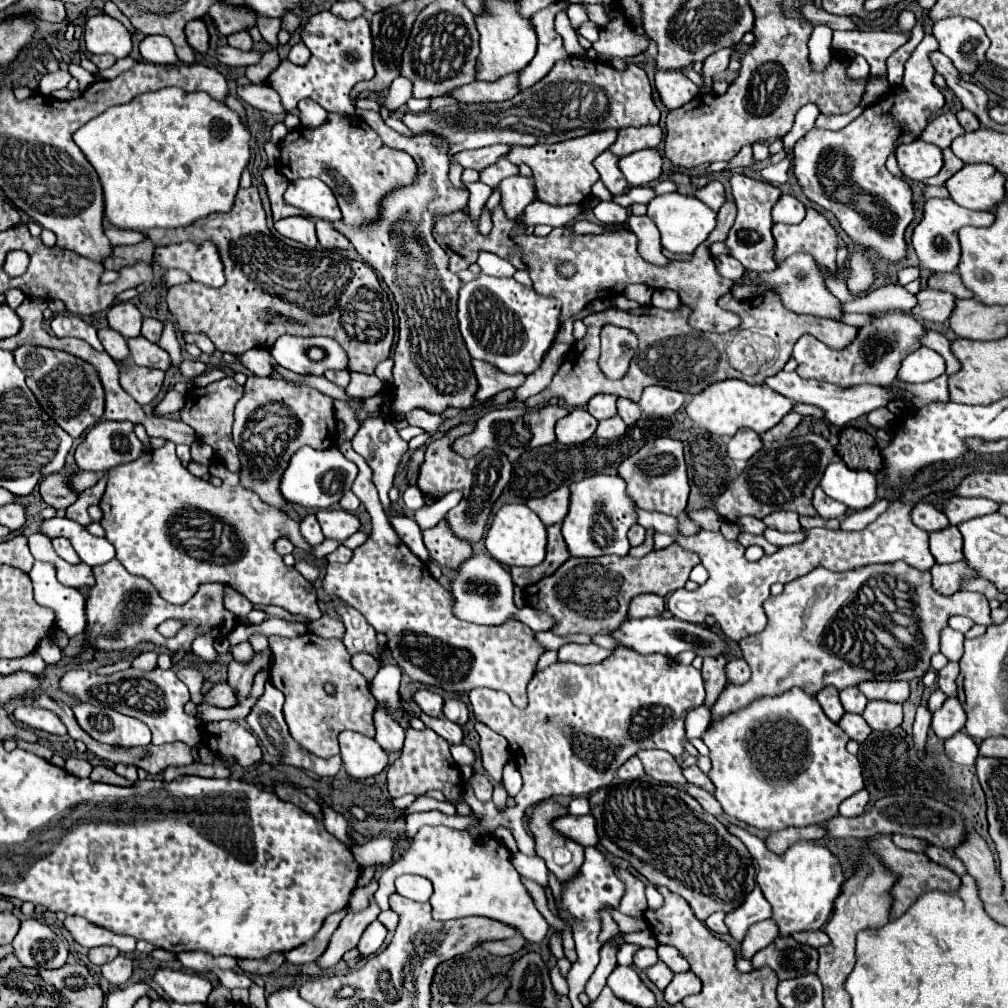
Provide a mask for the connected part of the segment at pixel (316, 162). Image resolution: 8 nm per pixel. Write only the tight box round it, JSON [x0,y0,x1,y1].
[277,114,417,226]

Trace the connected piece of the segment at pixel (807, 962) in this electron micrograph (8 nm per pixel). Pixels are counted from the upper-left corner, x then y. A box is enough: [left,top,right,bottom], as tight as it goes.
[751,936,819,980]

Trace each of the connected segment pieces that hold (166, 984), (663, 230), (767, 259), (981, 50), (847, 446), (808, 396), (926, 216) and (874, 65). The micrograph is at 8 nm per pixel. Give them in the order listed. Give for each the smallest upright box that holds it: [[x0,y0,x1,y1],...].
[[153,968,213,1004],[647,194,717,254],[725,174,781,272],[933,16,989,74],[835,428,881,474],[765,372,893,426],[913,198,995,272],[833,30,907,74]]

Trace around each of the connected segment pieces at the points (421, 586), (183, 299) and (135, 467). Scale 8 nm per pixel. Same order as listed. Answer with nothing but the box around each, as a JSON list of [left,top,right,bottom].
[[323,441,543,708],[147,186,393,374],[99,440,323,620]]

